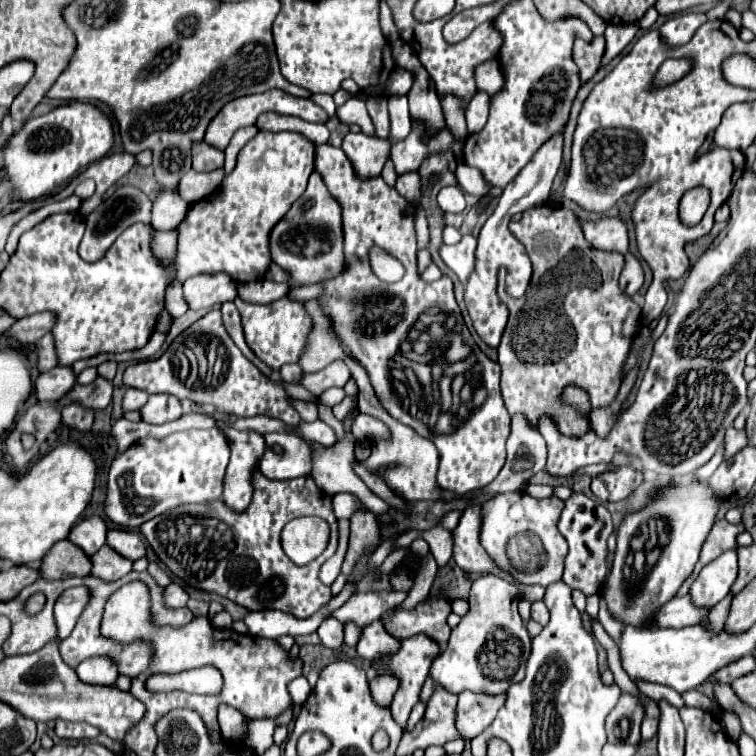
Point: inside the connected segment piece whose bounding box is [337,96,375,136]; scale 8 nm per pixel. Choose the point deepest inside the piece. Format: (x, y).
(353, 111)

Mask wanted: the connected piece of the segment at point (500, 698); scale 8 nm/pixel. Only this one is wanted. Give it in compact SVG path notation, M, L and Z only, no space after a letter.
M461 692L459 704L457 704L457 720L459 720L459 732L467 740L481 734L497 716L499 708L505 704L507 696L497 694L473 694L473 692Z

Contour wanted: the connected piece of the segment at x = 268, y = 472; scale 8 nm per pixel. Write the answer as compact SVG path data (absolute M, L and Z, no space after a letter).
M265 434L267 452L261 460L261 472L269 480L289 480L307 476L311 470L309 446L299 436Z

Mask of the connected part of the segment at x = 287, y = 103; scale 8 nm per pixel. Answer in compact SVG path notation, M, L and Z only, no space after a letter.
M269 90L269 92L263 92L263 94L253 94L253 96L241 96L241 98L235 98L231 102L227 102L219 114L211 120L211 124L207 126L207 132L205 132L205 138L209 140L209 144L215 144L217 148L225 148L233 136L233 132L241 126L251 126L257 122L257 118L265 112L277 112L277 114L289 114L289 116L299 116L307 122L321 122L325 124L327 122L327 114L311 104L311 100L299 100L299 98L293 98L293 96L287 96L285 92L279 92L279 90Z

